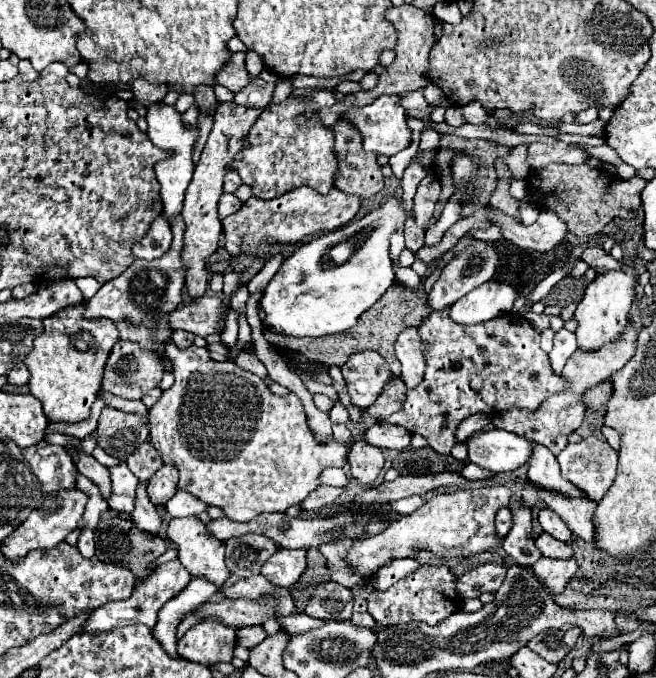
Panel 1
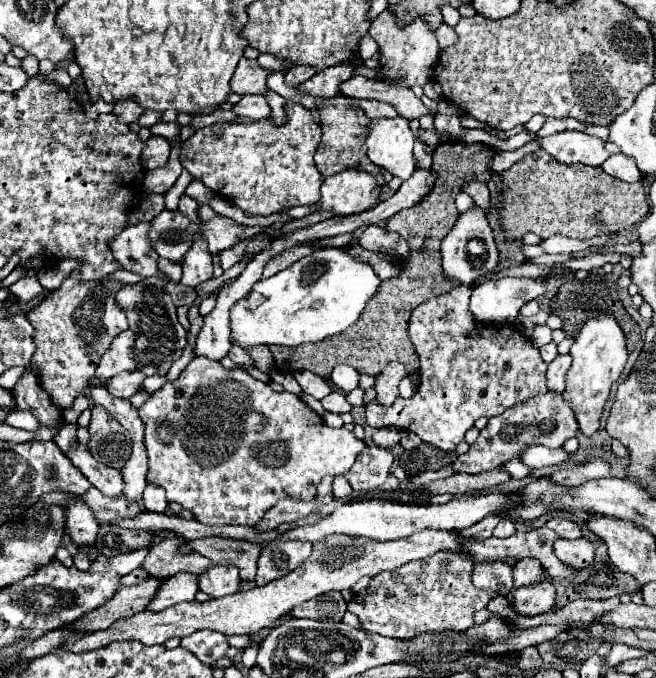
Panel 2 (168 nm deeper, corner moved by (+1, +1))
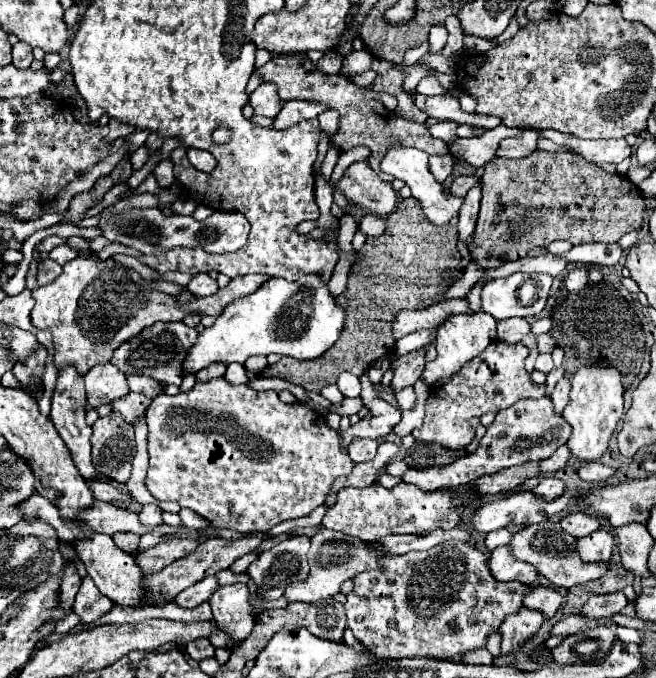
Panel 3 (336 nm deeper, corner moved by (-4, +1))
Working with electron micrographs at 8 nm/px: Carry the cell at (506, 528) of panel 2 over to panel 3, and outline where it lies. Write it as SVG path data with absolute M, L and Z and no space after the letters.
M500 528L500 530L496 530L496 532L486 534L486 546L488 546L490 550L494 550L494 548L498 548L498 546L506 546L506 544L510 542L510 538L512 538L512 534L510 534L506 528Z

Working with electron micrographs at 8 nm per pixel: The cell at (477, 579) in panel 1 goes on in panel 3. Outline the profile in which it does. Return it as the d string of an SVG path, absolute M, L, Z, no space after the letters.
M506 546L492 550L492 554L488 558L488 568L490 568L492 576L500 582L518 580L522 584L534 584L538 578L536 568L532 568L530 564L520 562L514 556L510 556Z

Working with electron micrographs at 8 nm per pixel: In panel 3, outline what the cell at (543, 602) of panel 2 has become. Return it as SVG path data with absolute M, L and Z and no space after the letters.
M518 608L518 612L506 616L506 620L500 626L502 632L502 652L510 652L514 646L522 644L524 640L532 638L538 628L544 622L544 614L530 610L530 608Z

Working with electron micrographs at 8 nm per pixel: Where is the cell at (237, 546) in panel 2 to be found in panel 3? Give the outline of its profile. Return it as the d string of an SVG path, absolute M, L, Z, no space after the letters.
M172 536L172 538L162 540L154 548L142 552L142 556L136 556L136 562L144 574L154 574L154 572L160 572L162 568L166 568L168 564L172 564L174 560L184 558L190 552L194 552L198 548L198 544L200 542L192 540L192 538Z

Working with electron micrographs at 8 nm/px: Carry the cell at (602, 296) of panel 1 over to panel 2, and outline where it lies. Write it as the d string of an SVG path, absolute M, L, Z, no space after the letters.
M601 314L599 318L585 322L585 326L579 330L569 354L573 358L573 364L567 372L567 390L563 392L563 398L573 408L573 414L579 424L579 432L585 436L593 436L599 430L599 420L601 420L603 408L609 400L611 386L619 380L619 376L625 368L625 362L627 362L625 334L621 332L621 328L613 316Z

